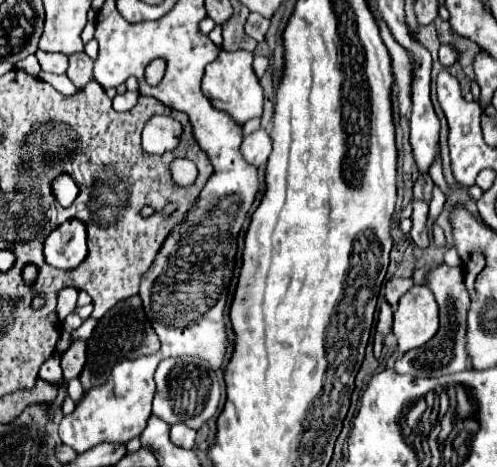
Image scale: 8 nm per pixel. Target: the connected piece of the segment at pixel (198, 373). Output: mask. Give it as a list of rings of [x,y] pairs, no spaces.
[[[165,359],[159,363],[155,371],[155,399],[153,399],[153,415],[163,419],[169,425],[183,423],[191,429],[201,429],[211,417],[221,411],[223,397],[223,381],[215,369],[199,359]]]

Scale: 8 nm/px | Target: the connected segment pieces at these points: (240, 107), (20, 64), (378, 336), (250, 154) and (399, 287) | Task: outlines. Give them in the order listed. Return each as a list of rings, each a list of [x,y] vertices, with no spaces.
[[[221,51],[213,63],[207,65],[203,75],[203,93],[213,107],[227,111],[239,125],[253,117],[261,117],[263,89],[253,71],[253,53],[249,51]]]
[[[29,55],[29,57],[25,57],[25,59],[21,59],[21,61],[17,61],[15,63],[15,69],[25,69],[25,73],[29,73],[29,75],[33,75],[33,77],[39,77],[39,63],[37,63],[37,57],[35,55]]]
[[[387,303],[381,305],[379,317],[377,317],[377,327],[375,327],[375,357],[379,359],[381,347],[383,347],[383,337],[391,331],[391,307]]]
[[[257,129],[255,133],[247,135],[243,139],[243,145],[241,145],[241,153],[243,157],[251,163],[251,165],[265,165],[267,163],[267,157],[271,153],[271,137],[265,129]]]
[[[391,279],[385,285],[385,299],[395,309],[399,299],[413,287],[413,279]]]

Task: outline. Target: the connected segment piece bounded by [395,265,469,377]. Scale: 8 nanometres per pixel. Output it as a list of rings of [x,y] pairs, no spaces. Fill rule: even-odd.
[[[441,265],[427,275],[427,287],[435,293],[441,327],[437,335],[429,343],[425,343],[425,347],[417,347],[417,351],[407,351],[395,363],[395,371],[401,375],[415,375],[415,377],[441,377],[441,375],[465,371],[469,367],[469,359],[465,353],[465,323],[469,311],[469,293],[465,287],[463,273],[457,267]]]

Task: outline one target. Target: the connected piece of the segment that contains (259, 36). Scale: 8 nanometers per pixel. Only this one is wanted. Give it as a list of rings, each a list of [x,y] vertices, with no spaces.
[[[249,13],[247,21],[245,21],[245,33],[249,37],[263,43],[265,35],[267,35],[267,29],[269,29],[269,19],[265,19],[263,15],[257,15],[257,13]]]

